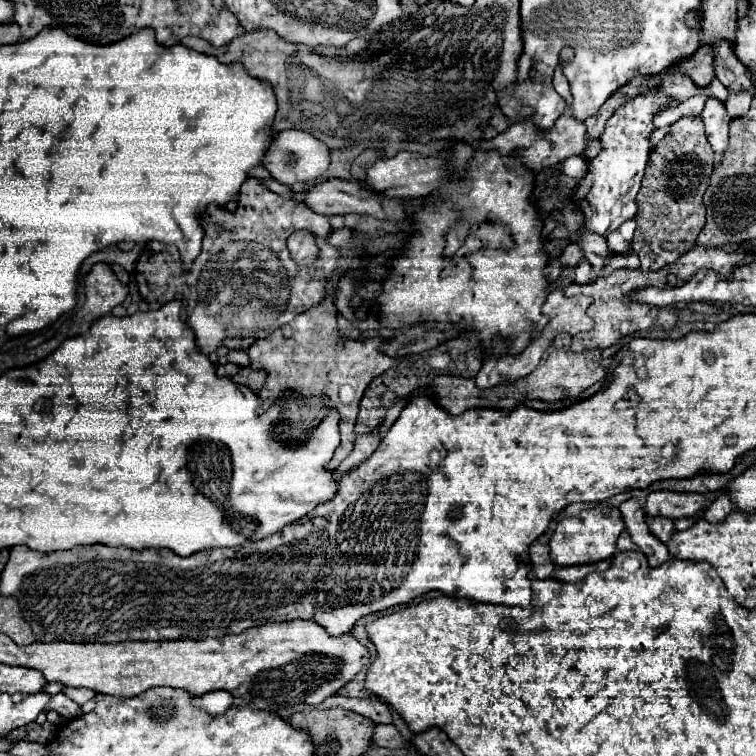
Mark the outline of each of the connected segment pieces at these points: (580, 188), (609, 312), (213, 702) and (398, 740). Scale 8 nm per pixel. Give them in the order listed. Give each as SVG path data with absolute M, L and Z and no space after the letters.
M645 92L635 96L631 102L623 104L605 126L601 140L601 152L589 160L589 172L581 178L573 190L575 206L583 212L583 226L595 234L609 234L619 228L625 220L631 220L637 212L635 196L641 188L641 178L645 172L647 158L651 154L651 146L647 142L649 134L655 130L651 124L653 114L663 108L669 98L663 92Z
M619 268L615 270L611 276L607 278L597 278L589 284L569 284L565 288L565 296L591 296L593 304L589 306L589 316L593 318L595 326L589 332L583 334L575 334L573 342L571 342L571 352L585 352L585 350L593 350L593 348L607 348L611 344L615 344L617 340L621 340L627 334L645 330L649 326L663 326L663 328L673 328L678 321L677 308L655 308L655 306L643 306L643 304L635 304L635 302L625 302L625 294L631 290L639 290L639 288L647 288L651 284L657 286L657 272L641 272L641 270L629 270L629 268Z
M215 690L215 692L207 692L203 696L195 696L193 704L211 716L221 716L223 712L227 712L233 706L233 696L225 690Z
M375 724L373 744L385 746L385 748L401 748L403 738L401 738L399 730L393 724Z

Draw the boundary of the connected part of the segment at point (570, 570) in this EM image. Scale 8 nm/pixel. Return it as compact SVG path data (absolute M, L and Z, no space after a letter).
M601 560L601 562L593 562L593 564L579 564L579 566L565 566L565 568L559 568L557 572L553 572L553 576L559 580L565 580L565 582L579 582L587 574L605 572L605 568L609 568L609 566L611 566L611 560Z

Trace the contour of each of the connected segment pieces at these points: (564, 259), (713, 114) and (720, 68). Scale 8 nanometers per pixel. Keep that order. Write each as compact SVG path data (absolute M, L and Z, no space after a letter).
M569 244L569 246L565 246L565 250L561 252L559 262L561 262L565 268L569 268L576 266L579 263L579 258L581 258L581 250L579 250L579 246Z
M709 96L705 102L705 108L701 112L707 140L715 154L723 154L729 146L729 124L731 116L725 110L725 104L717 100L715 96Z
M725 38L715 40L711 50L713 50L715 76L725 84L725 88L729 88L731 92L737 92L741 88L755 92L753 82L749 78L745 78L747 68L743 68L743 64L739 64L729 40L725 40Z

